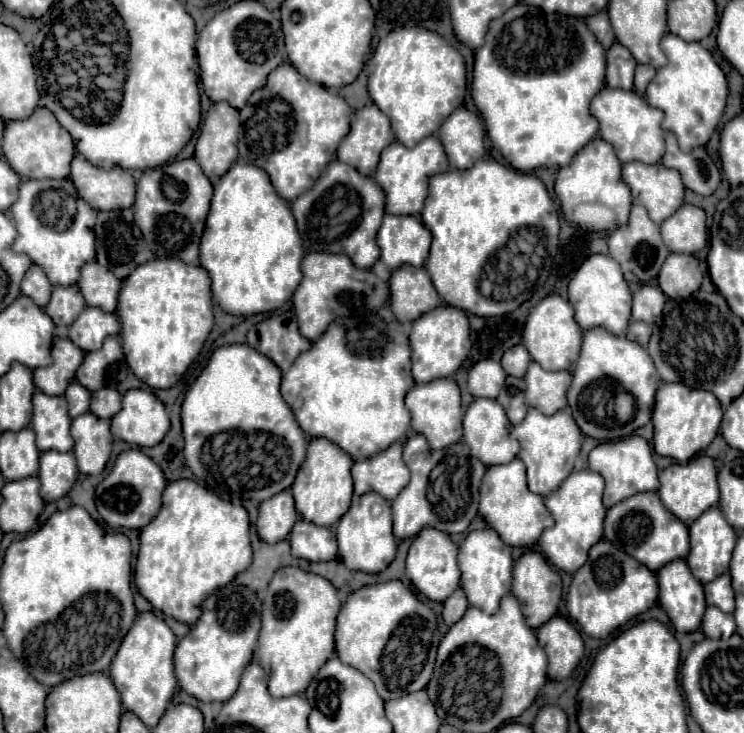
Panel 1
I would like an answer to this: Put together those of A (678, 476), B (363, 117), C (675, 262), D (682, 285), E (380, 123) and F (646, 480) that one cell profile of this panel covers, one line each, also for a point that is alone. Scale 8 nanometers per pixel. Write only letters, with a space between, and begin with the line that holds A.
A
B E
C D
F

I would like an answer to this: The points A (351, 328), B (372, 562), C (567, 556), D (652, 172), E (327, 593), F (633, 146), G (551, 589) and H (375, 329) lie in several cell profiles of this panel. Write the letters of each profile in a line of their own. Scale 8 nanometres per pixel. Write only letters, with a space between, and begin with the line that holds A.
A H
B
C
D
E
F
G

